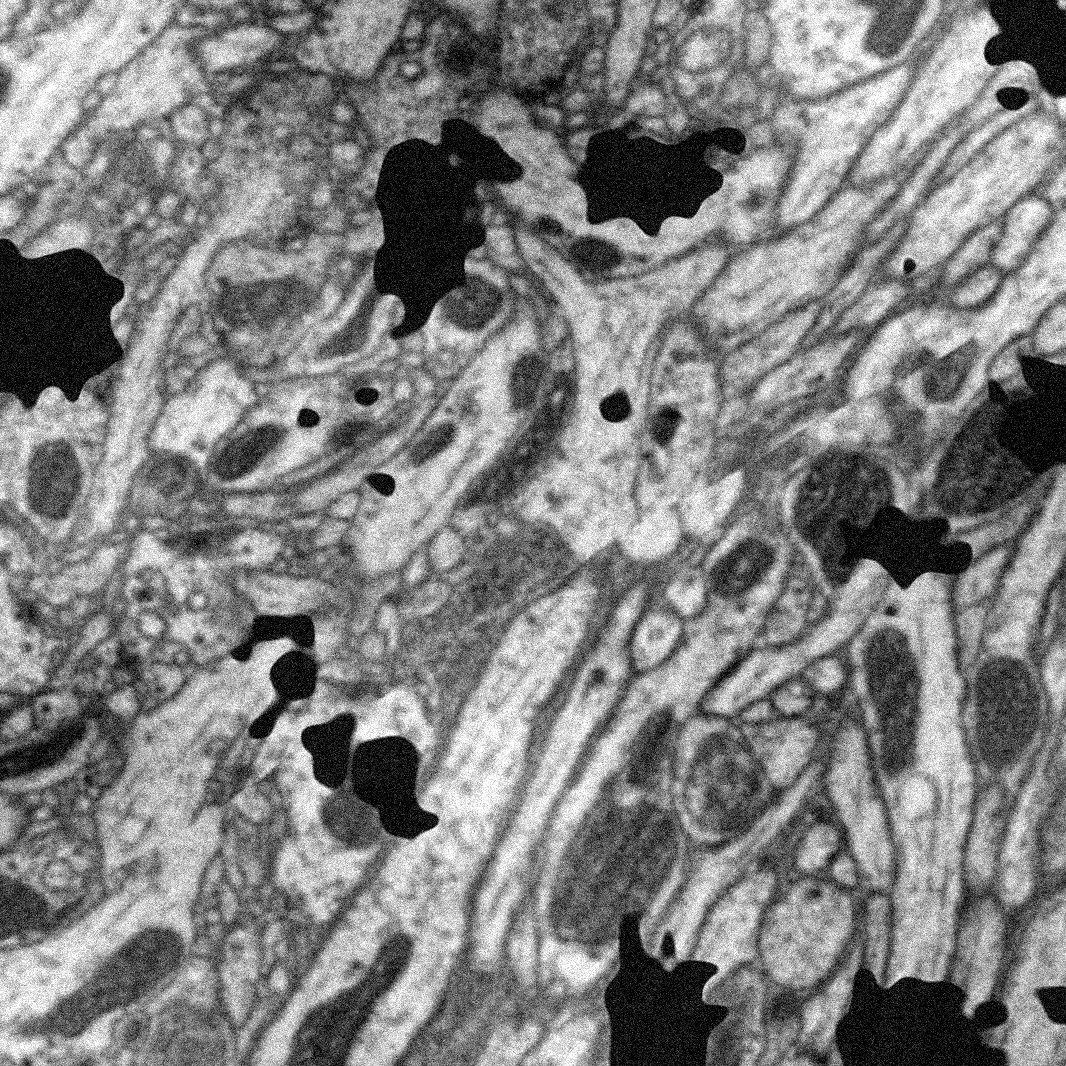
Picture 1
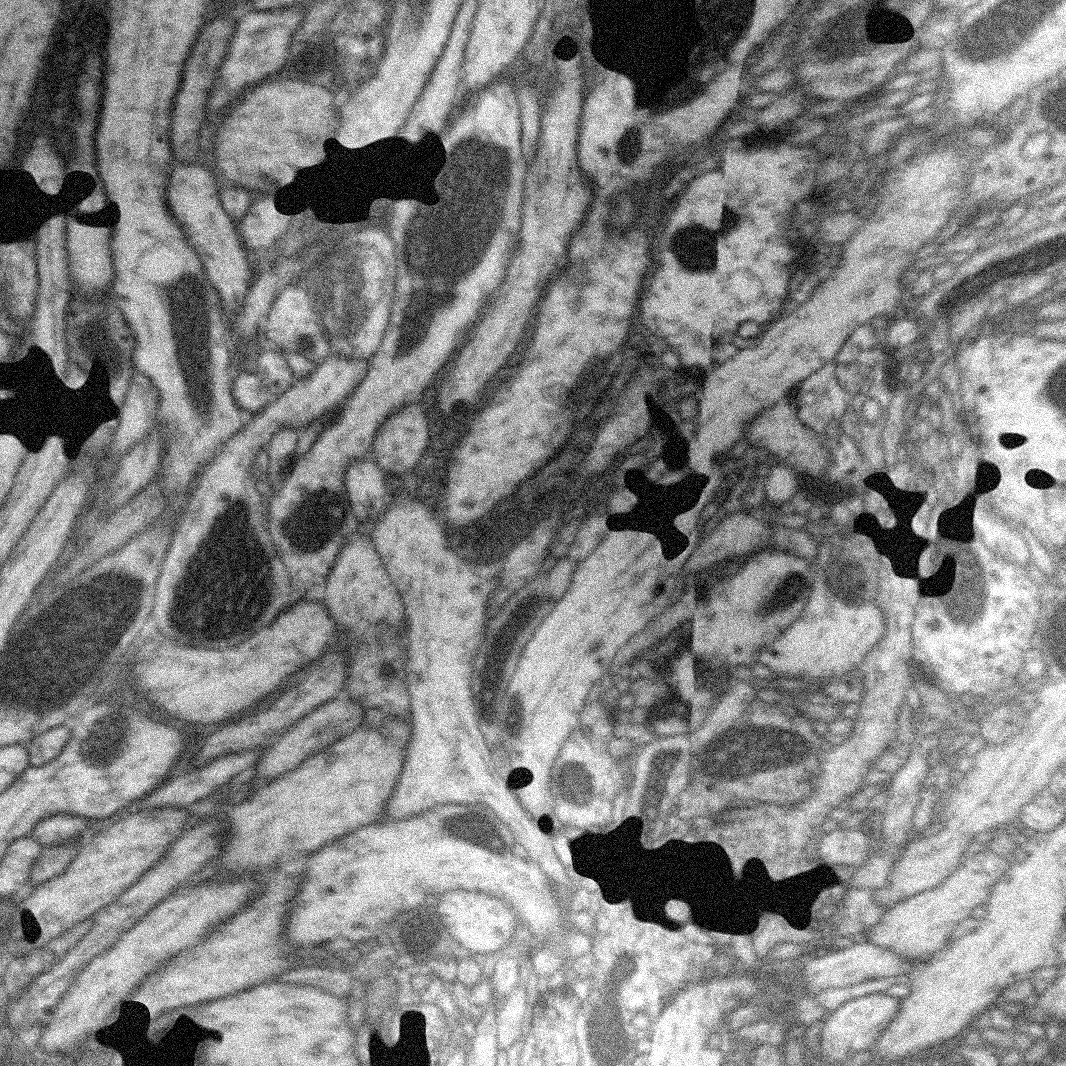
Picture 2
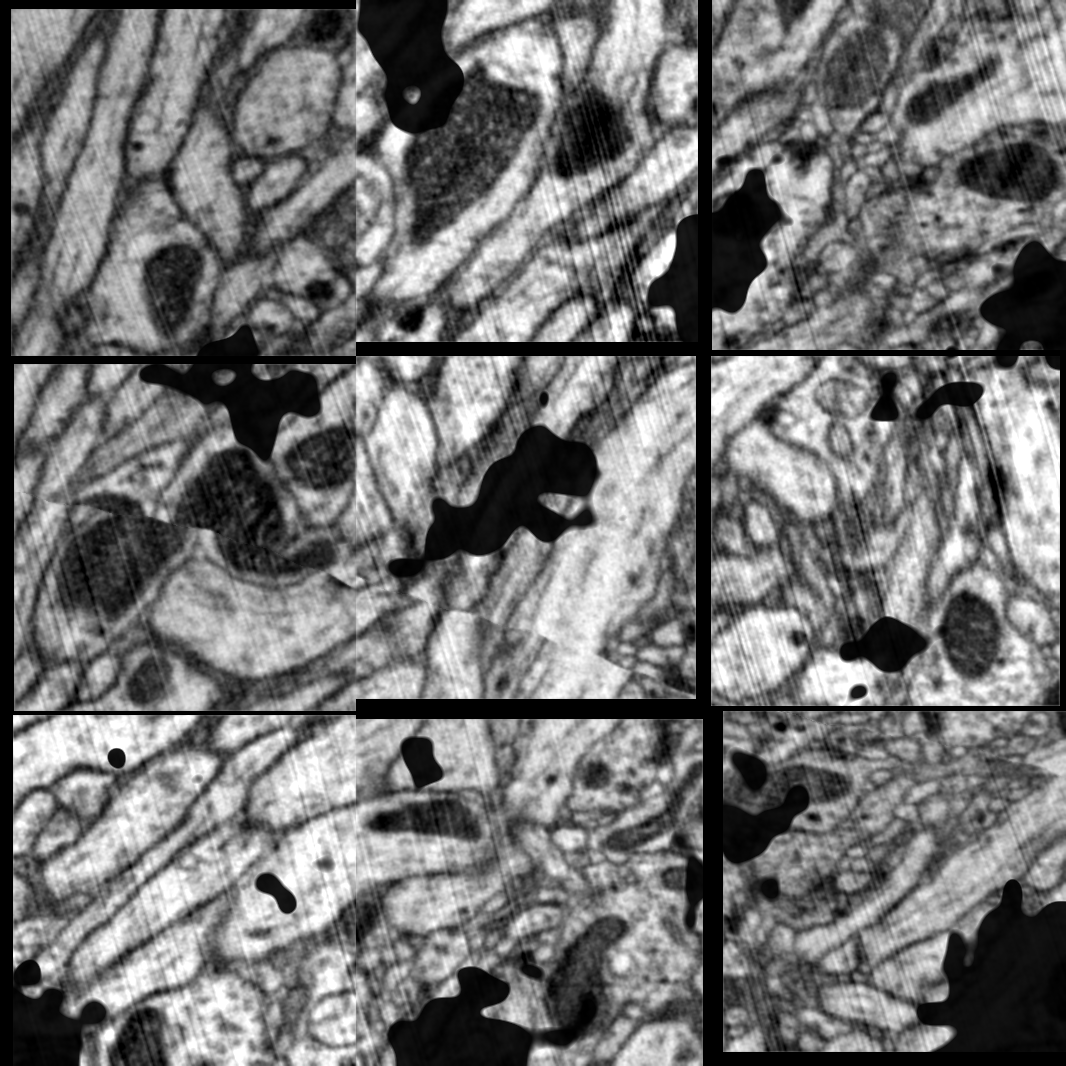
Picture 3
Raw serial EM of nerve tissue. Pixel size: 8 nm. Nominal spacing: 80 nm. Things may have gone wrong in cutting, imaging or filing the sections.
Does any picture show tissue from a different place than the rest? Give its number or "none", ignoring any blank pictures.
none

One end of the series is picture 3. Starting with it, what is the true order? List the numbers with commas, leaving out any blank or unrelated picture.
3, 2, 1

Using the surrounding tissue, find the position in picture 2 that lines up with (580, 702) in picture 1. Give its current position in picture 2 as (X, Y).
(480, 376)

